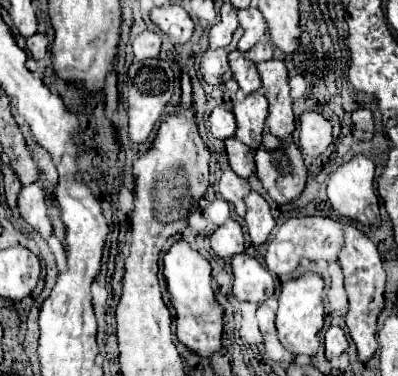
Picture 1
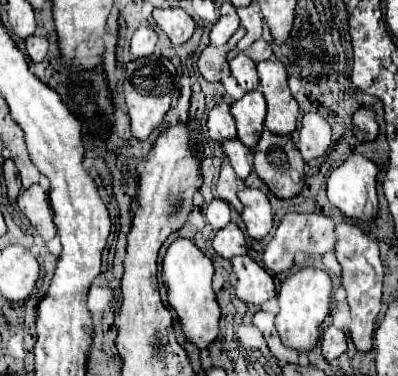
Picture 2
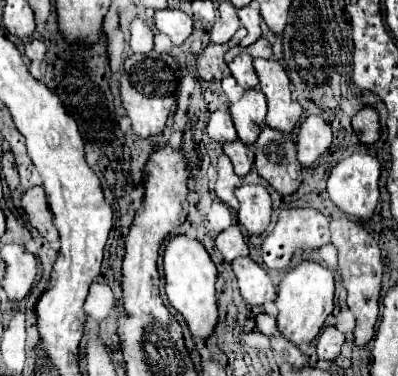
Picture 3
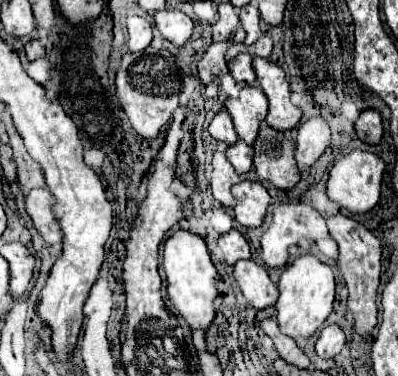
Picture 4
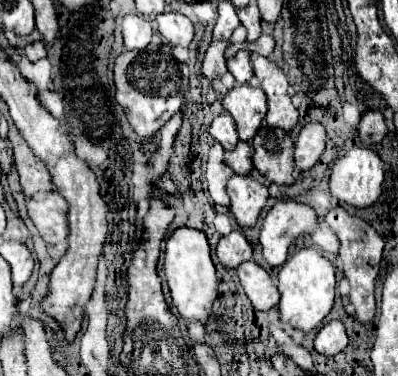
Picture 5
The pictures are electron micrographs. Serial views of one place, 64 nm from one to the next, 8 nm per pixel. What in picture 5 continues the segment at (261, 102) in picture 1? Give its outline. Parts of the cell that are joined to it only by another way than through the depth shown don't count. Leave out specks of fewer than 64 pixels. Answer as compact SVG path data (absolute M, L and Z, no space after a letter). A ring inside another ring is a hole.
M238 84L234 90L230 90L224 96L222 104L232 114L240 140L242 142L252 140L266 116L264 92L250 84Z

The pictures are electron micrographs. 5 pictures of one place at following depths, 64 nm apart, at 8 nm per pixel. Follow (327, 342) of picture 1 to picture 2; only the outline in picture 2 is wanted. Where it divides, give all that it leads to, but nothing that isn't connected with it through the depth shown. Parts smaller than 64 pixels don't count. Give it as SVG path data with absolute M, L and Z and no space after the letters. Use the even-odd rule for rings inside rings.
M330 326L322 336L322 354L326 360L334 360L346 352L346 334Z

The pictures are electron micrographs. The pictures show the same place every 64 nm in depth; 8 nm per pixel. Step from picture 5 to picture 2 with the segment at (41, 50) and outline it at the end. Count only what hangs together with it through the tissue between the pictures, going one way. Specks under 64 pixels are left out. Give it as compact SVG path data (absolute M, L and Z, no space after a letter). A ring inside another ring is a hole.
M30 36L26 38L26 52L32 58L32 62L42 62L46 58L48 40L44 36Z

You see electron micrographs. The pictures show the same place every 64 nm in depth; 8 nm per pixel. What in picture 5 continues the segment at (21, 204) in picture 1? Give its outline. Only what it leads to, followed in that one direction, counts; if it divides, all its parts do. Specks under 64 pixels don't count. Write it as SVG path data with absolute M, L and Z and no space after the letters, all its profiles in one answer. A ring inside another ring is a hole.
M36 192L28 198L28 216L48 244L62 244L68 238L66 200L58 192Z

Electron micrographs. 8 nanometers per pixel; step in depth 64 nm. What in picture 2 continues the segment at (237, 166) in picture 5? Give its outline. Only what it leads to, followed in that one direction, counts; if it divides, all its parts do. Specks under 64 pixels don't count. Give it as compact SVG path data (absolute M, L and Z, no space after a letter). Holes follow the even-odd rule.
M238 138L234 140L224 140L222 142L222 148L234 168L234 172L240 176L240 178L246 178L250 172L252 172L252 158L254 158L254 150L244 146Z

